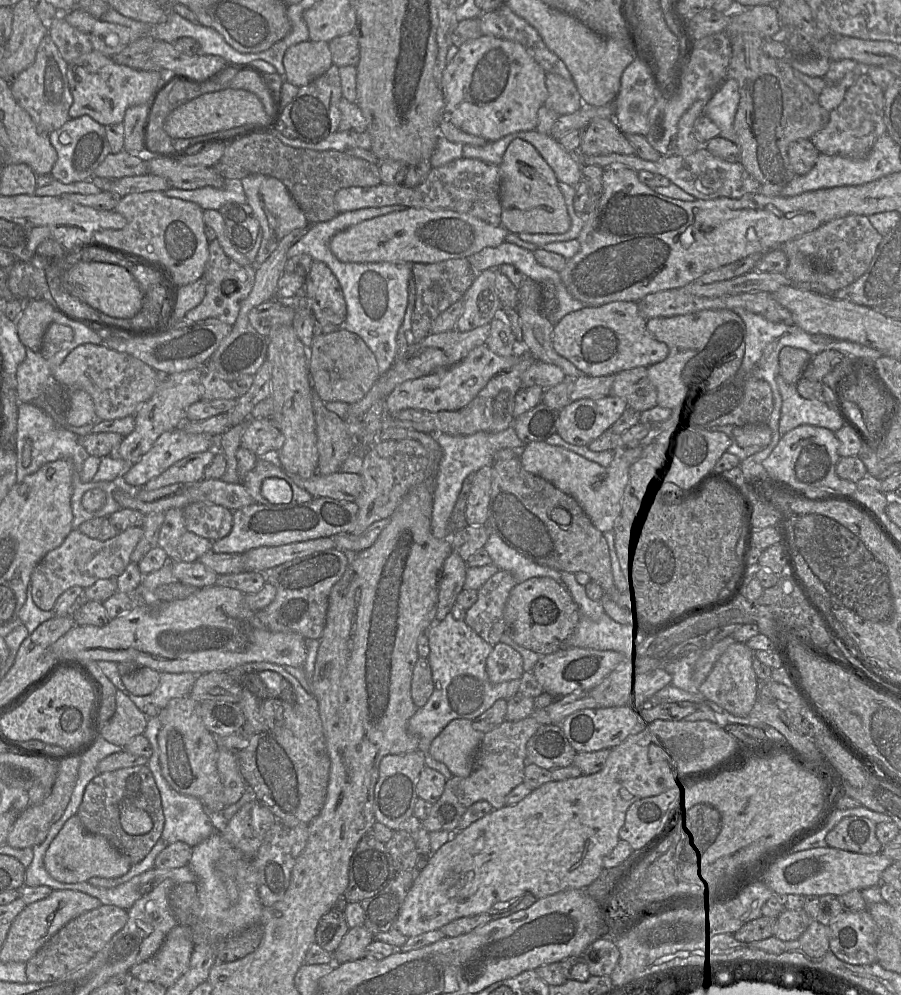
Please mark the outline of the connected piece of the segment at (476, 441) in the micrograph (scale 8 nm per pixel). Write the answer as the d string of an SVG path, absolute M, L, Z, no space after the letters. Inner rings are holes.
M512 425L500 432L480 431L467 436L453 436L445 433L434 435L442 449L442 457L434 482L431 532L435 538L450 539L448 523L464 479L484 466L492 466L494 456L499 450L508 448L518 452L525 444L518 438Z

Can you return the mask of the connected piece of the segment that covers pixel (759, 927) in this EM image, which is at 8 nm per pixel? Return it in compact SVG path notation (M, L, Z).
M785 909L778 917L761 916L742 926L733 935L742 942L751 943L775 936L781 940L797 939L813 921L801 910Z

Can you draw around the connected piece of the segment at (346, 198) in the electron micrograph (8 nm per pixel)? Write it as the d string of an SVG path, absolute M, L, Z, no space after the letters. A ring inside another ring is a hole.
M461 157L441 167L432 168L420 185L408 188L403 184L380 183L372 187L349 187L340 189L334 196L339 213L364 209L401 205L429 210L452 210L469 214L493 226L501 225L499 166L478 159Z

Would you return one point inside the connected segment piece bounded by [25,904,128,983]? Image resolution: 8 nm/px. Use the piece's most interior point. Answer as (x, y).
(77, 942)

